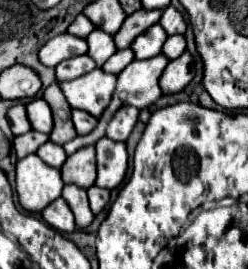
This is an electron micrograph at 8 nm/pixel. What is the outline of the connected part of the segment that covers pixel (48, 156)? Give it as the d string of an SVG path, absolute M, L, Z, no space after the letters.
M52 141L44 143L44 147L40 147L40 151L36 151L36 153L44 163L48 163L50 167L56 167L56 169L60 169L66 161L66 151Z

